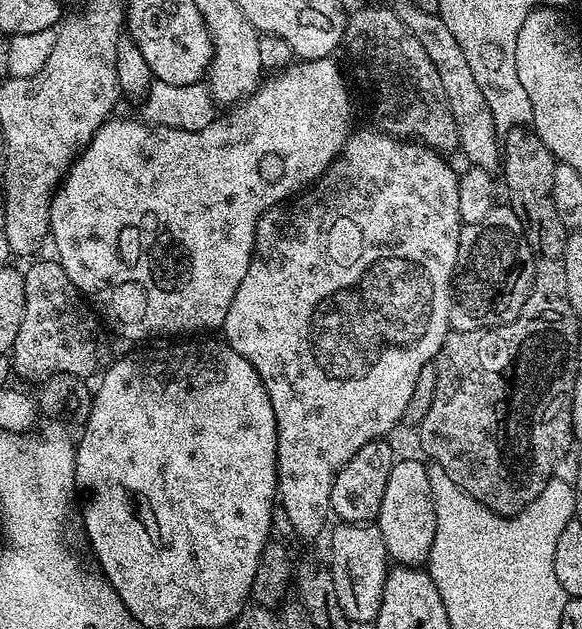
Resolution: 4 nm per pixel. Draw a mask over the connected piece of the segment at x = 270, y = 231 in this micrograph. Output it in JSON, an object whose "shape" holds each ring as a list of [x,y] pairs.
{"shape":[[[358,129],[350,134],[341,153],[316,184],[292,200],[263,212],[257,225],[253,259],[247,268],[247,276],[243,276],[239,284],[239,292],[235,292],[235,300],[231,300],[231,308],[227,308],[227,320],[223,327],[224,341],[235,348],[235,352],[239,352],[239,356],[243,356],[243,360],[255,368],[255,372],[259,372],[263,388],[267,388],[277,421],[279,506],[285,509],[290,528],[301,538],[319,537],[325,521],[331,518],[331,488],[343,464],[347,464],[347,460],[351,460],[351,456],[355,456],[363,444],[373,442],[376,438],[385,438],[397,425],[402,425],[407,400],[411,400],[411,392],[415,392],[415,380],[419,380],[419,372],[423,372],[423,368],[436,359],[443,340],[451,332],[449,317],[453,307],[453,283],[463,225],[459,216],[458,171],[453,171],[441,159],[444,157],[438,151],[411,140],[394,138],[380,129],[372,129]]]}

